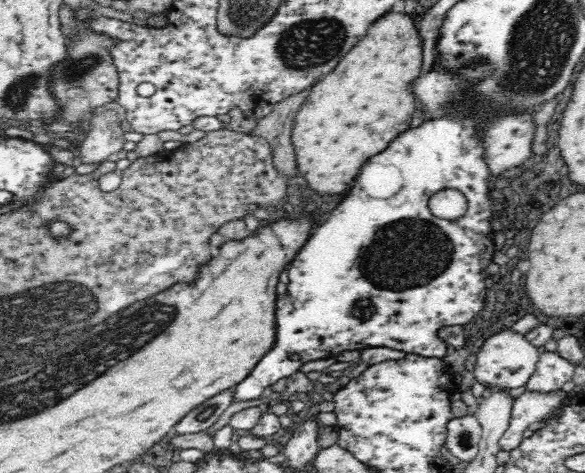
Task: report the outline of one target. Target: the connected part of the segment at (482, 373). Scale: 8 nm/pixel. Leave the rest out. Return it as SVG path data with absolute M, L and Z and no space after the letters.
M512 328L503 329L488 337L476 353L476 365L473 371L479 381L488 383L489 387L513 389L526 385L534 373L539 360L538 349L526 336Z

